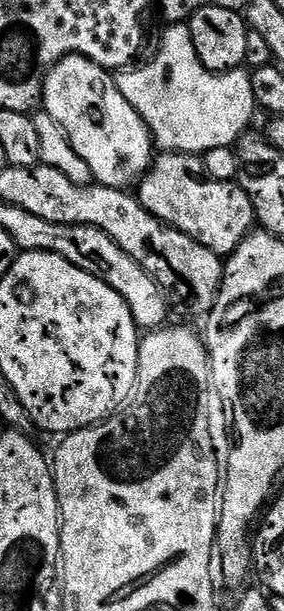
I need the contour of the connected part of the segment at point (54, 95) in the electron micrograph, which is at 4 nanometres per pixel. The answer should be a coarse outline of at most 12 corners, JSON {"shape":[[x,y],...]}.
{"shape":[[83,54],[40,102],[97,185],[129,191],[156,141],[115,75]]}

